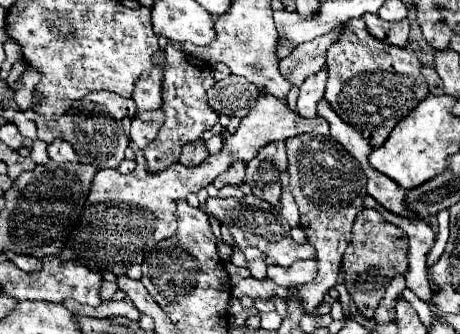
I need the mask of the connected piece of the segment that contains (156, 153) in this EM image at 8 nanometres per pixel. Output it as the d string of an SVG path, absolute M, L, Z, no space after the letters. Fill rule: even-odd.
M169 41L165 47L167 63L165 63L165 83L163 83L163 111L165 111L165 123L161 125L157 137L143 149L147 159L149 172L158 172L166 169L179 161L181 147L197 137L201 137L203 131L213 129L213 125L219 119L219 113L215 113L207 103L207 87L215 85L215 77L211 73L211 65L203 63L201 59L187 55L181 47L181 43Z

